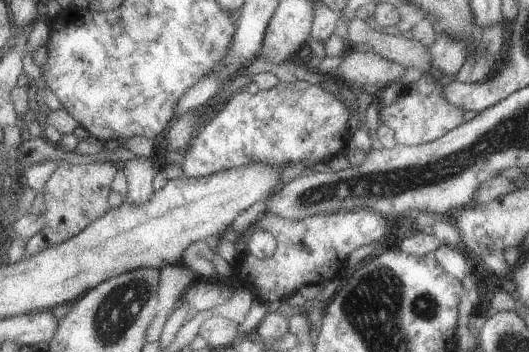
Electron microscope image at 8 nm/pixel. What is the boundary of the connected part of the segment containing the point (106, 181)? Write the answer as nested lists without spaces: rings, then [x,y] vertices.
[[[68,159],[60,160],[59,167],[47,182],[44,191],[46,210],[43,214],[46,215],[48,224],[40,234],[29,240],[27,251],[24,254],[26,260],[42,254],[42,250],[48,250],[60,242],[66,242],[66,240],[78,236],[92,223],[106,216],[112,210],[110,194],[112,194],[112,186],[114,186],[119,172],[118,166],[107,160],[89,165],[76,165],[68,162]]]

